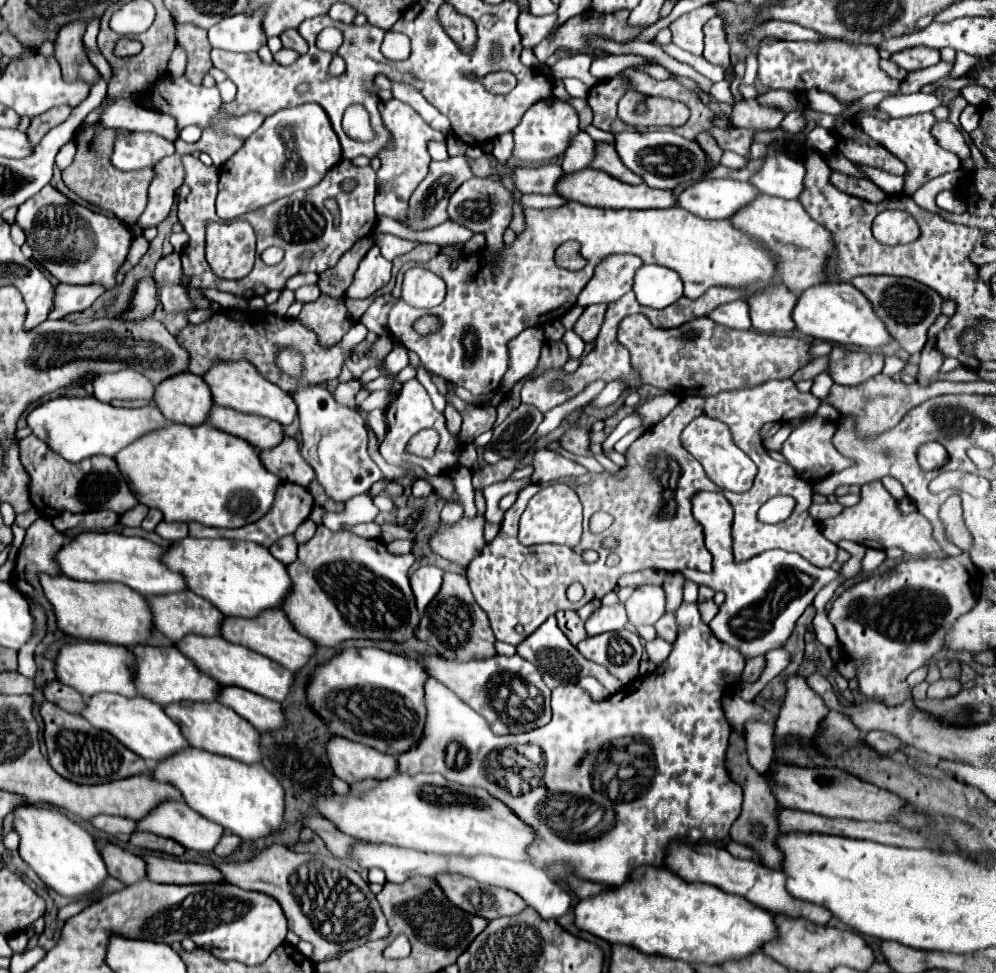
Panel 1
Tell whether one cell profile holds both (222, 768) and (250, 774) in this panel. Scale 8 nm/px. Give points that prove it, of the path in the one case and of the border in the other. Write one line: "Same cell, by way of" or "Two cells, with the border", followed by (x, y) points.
Same cell, by way of (236, 769)

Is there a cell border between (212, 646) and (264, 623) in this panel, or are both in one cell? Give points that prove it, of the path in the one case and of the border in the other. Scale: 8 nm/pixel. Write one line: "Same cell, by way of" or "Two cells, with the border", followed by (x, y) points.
Two cells, with the border (220, 636), (226, 641), (230, 641), (230, 643), (248, 647), (248, 649), (268, 657), (268, 659), (291, 671)

